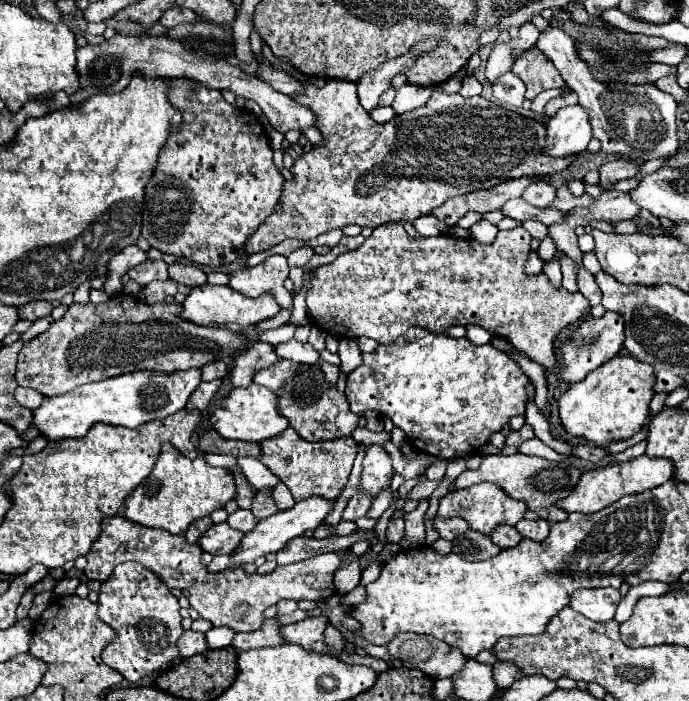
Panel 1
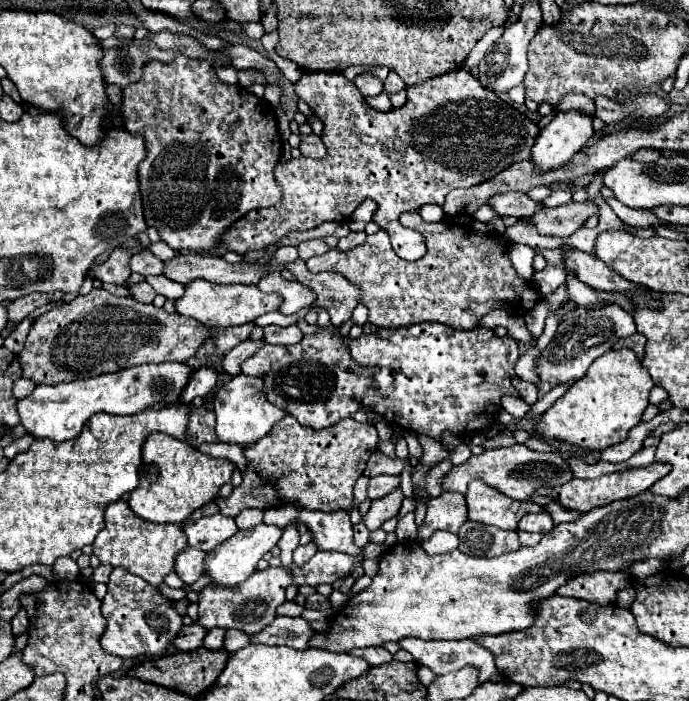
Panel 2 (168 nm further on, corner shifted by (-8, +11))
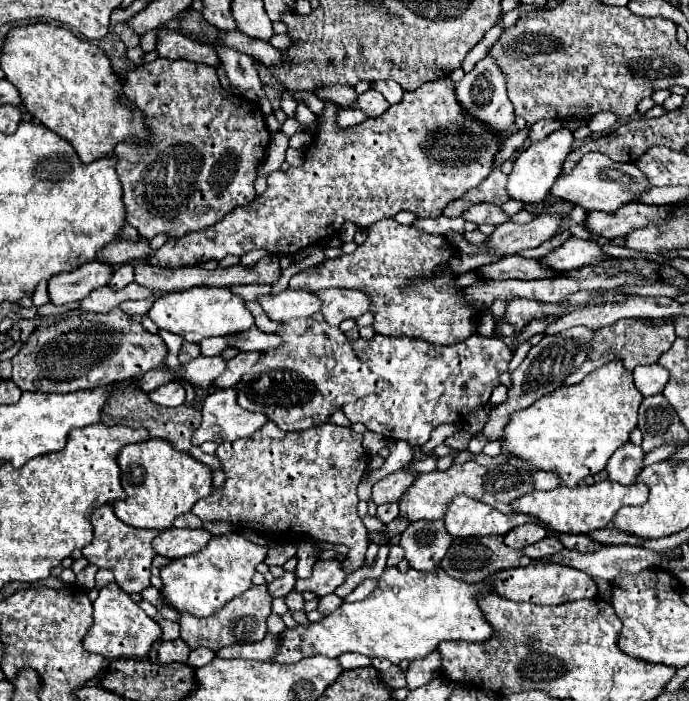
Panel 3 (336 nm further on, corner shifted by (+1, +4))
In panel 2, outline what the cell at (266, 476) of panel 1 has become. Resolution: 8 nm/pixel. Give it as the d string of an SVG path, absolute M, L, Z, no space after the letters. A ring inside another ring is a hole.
M239 374L217 390L217 394L213 398L213 410L217 416L215 434L221 442L237 442L241 446L253 444L255 440L263 438L271 430L271 426L285 416L285 412L281 408L267 402L267 398L263 396L263 392L259 392L259 388L263 388L261 378L251 378L251 376Z

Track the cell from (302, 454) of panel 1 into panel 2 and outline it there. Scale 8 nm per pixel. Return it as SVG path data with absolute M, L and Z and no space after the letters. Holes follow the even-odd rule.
M287 414L261 440L243 446L243 454L247 458L243 482L231 492L231 496L217 496L215 504L219 506L221 514L231 518L247 508L267 510L284 503L299 504L305 510L351 512L355 506L353 486L363 474L369 456L377 450L377 440L377 430L371 422L345 418L331 428L313 430L301 426L293 416Z

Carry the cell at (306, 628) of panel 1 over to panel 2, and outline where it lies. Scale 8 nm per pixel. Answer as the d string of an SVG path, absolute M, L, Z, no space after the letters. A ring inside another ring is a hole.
M277 616L273 624L269 624L263 632L251 636L251 644L269 644L269 646L291 646L291 648L307 648L307 642L311 640L313 630L307 620L301 616L287 618Z

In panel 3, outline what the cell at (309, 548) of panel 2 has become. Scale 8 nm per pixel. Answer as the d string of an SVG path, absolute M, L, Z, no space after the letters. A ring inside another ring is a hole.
M286 571L282 577L278 577L272 583L268 583L268 591L270 591L272 597L284 597L284 595L288 595L292 591L294 583L296 583L296 575Z

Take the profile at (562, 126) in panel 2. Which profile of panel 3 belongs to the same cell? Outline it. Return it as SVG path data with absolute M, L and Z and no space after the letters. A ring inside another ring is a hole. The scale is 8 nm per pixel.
M556 129L554 133L550 133L548 137L540 139L540 141L534 141L526 151L522 151L518 155L518 159L514 161L514 169L512 173L508 175L508 193L512 199L520 199L524 203L538 203L546 197L546 193L550 191L550 187L554 185L554 179L558 179L560 171L562 171L562 165L566 161L566 155L572 151L572 143L574 143L574 137L572 137L572 131L568 129Z

